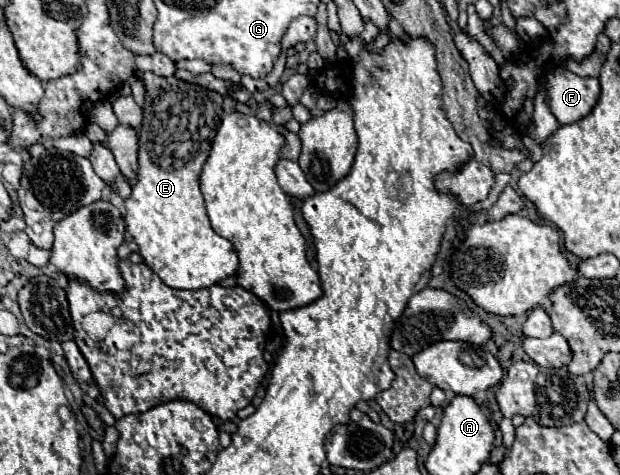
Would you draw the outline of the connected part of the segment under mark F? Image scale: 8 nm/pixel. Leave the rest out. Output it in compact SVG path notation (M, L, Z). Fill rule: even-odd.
M564 67L550 69L544 75L544 87L548 107L562 125L586 117L600 97L598 79L578 77Z

